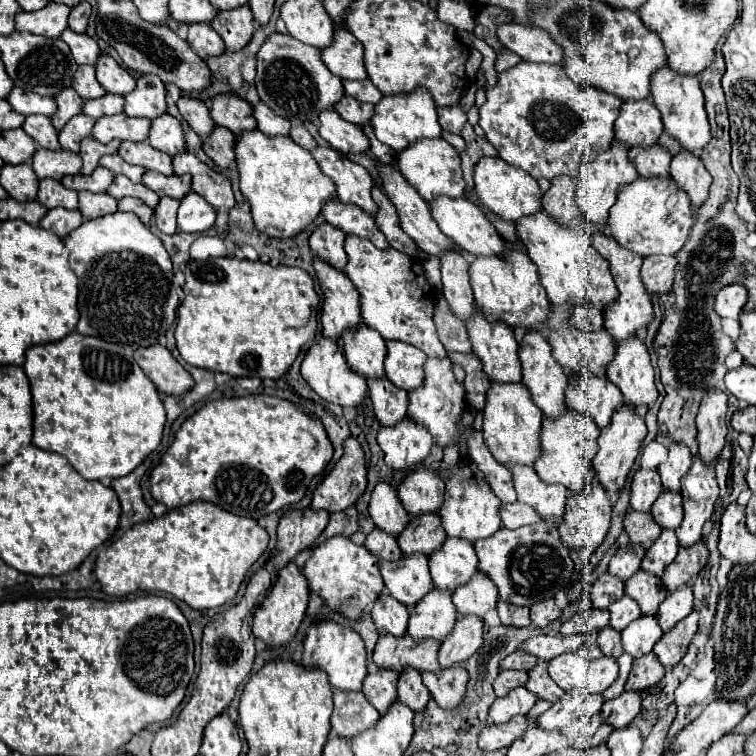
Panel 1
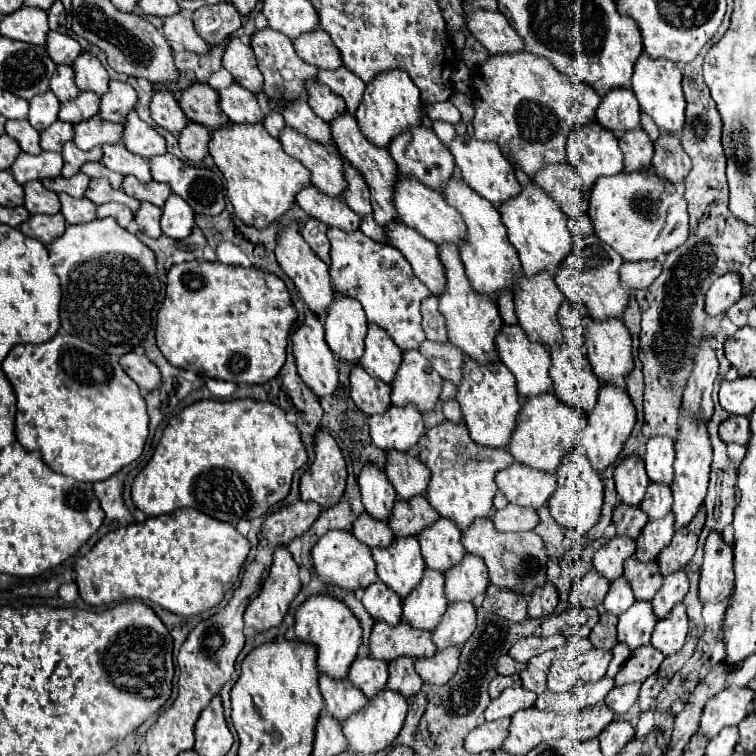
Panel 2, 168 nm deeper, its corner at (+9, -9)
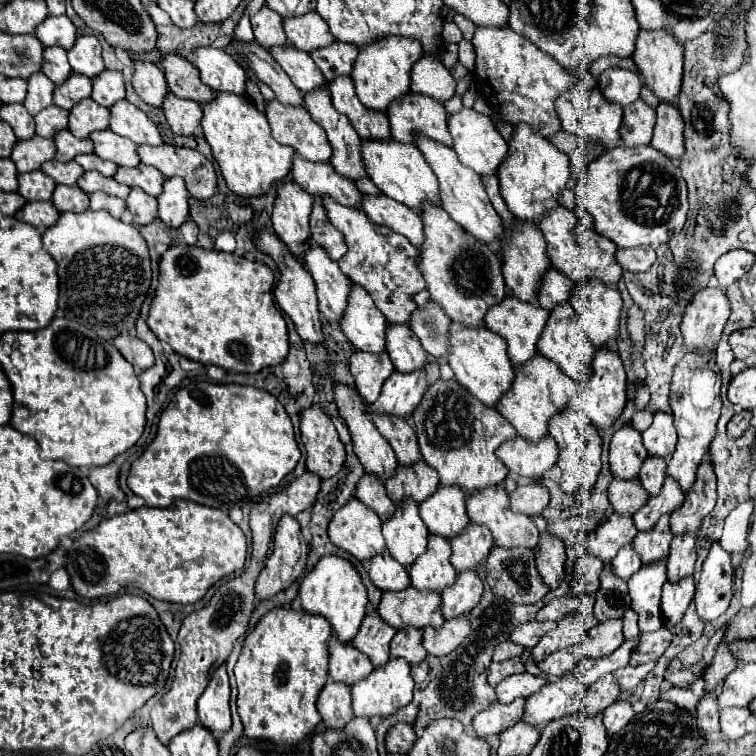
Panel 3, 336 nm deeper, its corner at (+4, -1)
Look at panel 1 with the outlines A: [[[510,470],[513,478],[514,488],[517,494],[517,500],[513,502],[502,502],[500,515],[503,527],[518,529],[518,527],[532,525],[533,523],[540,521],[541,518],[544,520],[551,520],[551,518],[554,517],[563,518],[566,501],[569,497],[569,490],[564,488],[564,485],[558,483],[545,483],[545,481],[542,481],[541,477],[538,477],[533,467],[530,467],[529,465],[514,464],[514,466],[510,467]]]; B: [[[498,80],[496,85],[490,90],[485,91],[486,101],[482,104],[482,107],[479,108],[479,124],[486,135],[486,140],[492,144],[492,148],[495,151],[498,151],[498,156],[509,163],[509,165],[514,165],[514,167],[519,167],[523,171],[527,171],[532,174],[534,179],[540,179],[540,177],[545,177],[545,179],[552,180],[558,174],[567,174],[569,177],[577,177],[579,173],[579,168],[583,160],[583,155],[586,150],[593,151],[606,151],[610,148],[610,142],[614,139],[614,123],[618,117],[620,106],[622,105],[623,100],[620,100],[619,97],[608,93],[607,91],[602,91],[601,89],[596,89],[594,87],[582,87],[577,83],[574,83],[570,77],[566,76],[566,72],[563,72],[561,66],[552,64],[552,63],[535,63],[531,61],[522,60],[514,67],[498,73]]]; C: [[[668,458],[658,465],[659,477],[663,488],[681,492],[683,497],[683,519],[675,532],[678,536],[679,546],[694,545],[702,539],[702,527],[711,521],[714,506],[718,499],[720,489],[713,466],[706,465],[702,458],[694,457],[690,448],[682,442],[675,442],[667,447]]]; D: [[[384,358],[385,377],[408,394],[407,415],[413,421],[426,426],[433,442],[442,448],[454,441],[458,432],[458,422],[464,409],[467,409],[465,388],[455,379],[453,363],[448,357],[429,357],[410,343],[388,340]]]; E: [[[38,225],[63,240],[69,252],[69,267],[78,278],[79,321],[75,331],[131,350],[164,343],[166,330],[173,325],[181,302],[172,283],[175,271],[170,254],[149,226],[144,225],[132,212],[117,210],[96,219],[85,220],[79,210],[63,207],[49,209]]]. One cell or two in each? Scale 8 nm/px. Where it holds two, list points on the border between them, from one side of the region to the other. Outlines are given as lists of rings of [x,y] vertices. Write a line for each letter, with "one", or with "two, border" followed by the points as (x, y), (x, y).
A: two, border (516, 500), (529, 504), (541, 517)
B: one
C: two, border (694, 457), (691, 465), (681, 477), (681, 491)
D: two, border (427, 358), (422, 366), (421, 383), (407, 392)
E: two, border (85, 220), (73, 229), (63, 240)

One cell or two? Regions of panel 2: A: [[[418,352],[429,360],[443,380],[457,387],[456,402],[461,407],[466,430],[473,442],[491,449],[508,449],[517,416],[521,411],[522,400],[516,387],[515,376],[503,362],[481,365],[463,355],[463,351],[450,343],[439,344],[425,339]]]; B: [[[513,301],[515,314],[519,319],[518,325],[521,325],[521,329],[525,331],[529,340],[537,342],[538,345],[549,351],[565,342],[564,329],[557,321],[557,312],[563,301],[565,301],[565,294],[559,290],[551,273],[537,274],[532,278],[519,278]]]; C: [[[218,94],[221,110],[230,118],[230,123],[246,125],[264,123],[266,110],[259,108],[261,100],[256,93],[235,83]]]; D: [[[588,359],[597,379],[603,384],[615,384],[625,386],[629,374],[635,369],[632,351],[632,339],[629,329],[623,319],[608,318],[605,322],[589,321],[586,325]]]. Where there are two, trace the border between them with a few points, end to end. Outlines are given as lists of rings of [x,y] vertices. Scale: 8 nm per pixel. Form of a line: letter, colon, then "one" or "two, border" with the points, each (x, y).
A: two, border (465, 356), (461, 371), (458, 386)
B: one
C: one
D: one

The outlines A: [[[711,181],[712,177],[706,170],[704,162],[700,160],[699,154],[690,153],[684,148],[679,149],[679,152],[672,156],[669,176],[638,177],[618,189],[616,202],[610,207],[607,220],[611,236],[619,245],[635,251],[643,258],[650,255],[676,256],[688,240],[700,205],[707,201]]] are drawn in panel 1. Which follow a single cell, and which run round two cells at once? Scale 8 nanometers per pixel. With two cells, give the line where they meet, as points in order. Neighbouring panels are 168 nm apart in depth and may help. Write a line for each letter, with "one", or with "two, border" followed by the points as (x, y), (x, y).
A: two, border (668, 176), (689, 197), (691, 209), (695, 213)

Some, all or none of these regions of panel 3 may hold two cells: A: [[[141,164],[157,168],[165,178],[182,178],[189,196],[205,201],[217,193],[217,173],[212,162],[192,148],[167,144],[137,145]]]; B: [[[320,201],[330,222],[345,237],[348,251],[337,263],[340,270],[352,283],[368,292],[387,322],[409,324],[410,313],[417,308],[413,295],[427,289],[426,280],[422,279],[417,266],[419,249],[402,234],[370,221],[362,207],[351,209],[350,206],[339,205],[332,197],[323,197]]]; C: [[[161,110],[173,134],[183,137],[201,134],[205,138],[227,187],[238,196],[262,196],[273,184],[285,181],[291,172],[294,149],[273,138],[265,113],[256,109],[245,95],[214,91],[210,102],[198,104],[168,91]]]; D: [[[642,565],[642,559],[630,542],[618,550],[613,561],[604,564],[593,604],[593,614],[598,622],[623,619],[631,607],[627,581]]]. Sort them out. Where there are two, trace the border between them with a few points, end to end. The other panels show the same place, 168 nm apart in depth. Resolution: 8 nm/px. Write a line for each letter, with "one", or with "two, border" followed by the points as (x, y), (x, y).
A: one
B: one
C: two, border (200, 104), (202, 114), (199, 119), (200, 133)
D: two, border (611, 562), (610, 568), (626, 581)

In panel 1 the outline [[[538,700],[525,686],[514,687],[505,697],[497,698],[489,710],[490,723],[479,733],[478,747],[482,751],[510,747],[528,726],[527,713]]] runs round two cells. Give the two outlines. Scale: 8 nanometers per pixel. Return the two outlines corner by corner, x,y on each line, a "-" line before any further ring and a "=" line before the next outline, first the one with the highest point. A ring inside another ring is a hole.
525,686
514,687
508,695
492,703
489,710
490,723
506,723
516,715
527,715
538,700
539,697
=
516,715
506,723
486,724
478,736
478,747
482,751
495,751
510,747
514,740
521,737
522,732
528,726
527,715

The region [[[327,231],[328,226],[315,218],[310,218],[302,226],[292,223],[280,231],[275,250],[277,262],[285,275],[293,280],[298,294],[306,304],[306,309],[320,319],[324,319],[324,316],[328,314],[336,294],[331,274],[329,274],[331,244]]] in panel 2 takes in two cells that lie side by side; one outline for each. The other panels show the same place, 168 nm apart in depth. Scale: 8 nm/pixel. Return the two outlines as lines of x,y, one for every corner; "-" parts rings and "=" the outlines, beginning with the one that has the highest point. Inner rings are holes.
310,218
306,224
301,226
300,234
311,250
317,255
325,264
330,265
330,249
331,244
329,237
327,237
328,226
315,218
=
292,223
280,231
275,255
285,275
293,280
298,294
306,304
306,309
317,315
317,318
324,319
336,294
331,274
329,274
330,265
325,264
321,258
315,255
301,236
300,229
300,225

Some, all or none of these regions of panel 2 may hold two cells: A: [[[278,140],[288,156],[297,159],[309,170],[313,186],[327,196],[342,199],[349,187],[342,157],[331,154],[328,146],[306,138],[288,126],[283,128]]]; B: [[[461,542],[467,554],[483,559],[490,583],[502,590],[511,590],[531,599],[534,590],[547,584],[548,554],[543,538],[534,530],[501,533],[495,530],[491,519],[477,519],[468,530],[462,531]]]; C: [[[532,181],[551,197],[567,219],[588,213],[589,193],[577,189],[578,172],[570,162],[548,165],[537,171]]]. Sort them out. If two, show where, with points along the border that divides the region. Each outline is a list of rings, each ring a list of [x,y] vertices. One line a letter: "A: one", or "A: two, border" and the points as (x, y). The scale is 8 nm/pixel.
A: one
B: one
C: one

